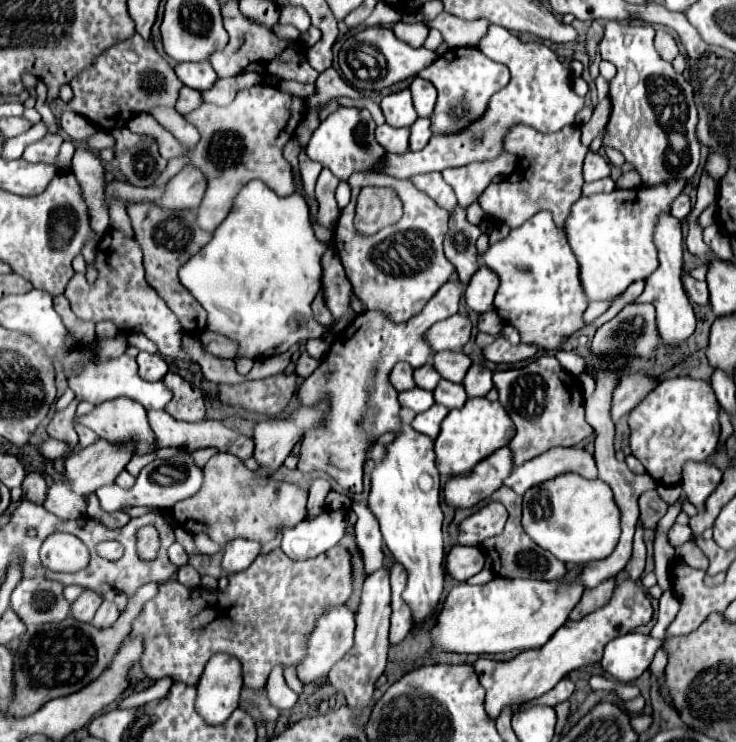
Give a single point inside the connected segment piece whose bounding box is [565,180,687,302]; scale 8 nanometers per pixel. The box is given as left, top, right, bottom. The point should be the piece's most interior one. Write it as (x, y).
(611, 234)

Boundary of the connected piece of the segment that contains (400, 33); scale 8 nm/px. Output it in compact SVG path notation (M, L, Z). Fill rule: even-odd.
M397 22L391 28L393 28L393 32L395 32L395 36L399 40L407 42L413 48L421 48L423 42L425 42L425 38L427 38L427 34L429 34L429 30L425 28L425 24L417 24L417 22L413 22L413 24Z

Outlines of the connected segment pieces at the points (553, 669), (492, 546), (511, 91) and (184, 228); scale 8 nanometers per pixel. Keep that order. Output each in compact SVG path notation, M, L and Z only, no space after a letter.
M619 572L613 598L601 610L583 616L577 624L563 624L549 638L545 646L535 650L523 650L507 662L497 662L489 658L479 658L473 662L473 670L479 676L481 686L487 690L487 698L485 698L487 716L491 720L497 720L505 708L521 706L549 692L561 678L567 676L567 672L599 662L607 642L631 632L637 626L647 624L651 616L653 616L653 608L645 588L641 590L637 582L625 578L625 572Z
M501 486L499 490L495 490L489 498L485 498L483 502L491 502L491 500L497 500L501 502L507 512L509 512L509 520L505 524L505 530L501 536L495 536L493 540L487 540L483 544L483 550L491 556L493 560L493 572L497 576L503 576L503 578L533 578L533 580L559 580L561 574L567 572L565 564L557 562L557 558L549 552L545 552L543 548L539 548L523 530L521 526L521 496L517 496L511 488L507 486Z
M489 26L487 36L477 46L485 56L493 56L497 62L505 64L511 70L511 82L499 90L491 102L489 110L481 120L465 128L465 132L453 136L433 136L431 142L419 150L405 154L387 154L379 164L379 170L393 178L411 178L425 172L443 172L447 168L465 166L479 160L491 160L501 154L503 136L513 124L527 124L539 132L557 132L569 124L575 124L577 112L583 108L585 100L571 90L569 70L559 62L557 54L541 42L521 42L507 28Z
M127 202L127 214L131 218L131 226L137 242L143 248L143 264L145 274L151 278L151 288L159 294L159 298L175 312L181 328L189 336L201 336L205 332L205 310L201 304L183 288L177 278L177 270L185 264L195 252L199 252L209 240L211 234L201 230L195 220L195 210L167 210L153 202Z

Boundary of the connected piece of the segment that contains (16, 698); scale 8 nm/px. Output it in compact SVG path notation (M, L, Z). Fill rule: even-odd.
M145 584L137 590L135 600L129 600L127 610L119 616L115 626L97 630L91 624L81 624L73 618L65 618L63 622L53 622L41 626L35 634L25 634L21 638L19 648L13 652L13 698L7 708L7 716L21 718L37 712L41 704L69 696L89 684L89 680L95 680L107 666L109 660L113 660L113 652L121 646L121 640L129 636L133 620L141 614L145 602L153 600L157 594L157 584Z

